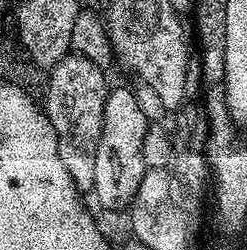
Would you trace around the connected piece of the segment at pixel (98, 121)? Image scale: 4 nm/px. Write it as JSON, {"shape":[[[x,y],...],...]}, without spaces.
{"shape":[[[67,53],[63,59],[59,61],[55,67],[49,68],[48,75],[50,80],[46,83],[46,103],[44,99],[44,110],[48,121],[52,121],[52,129],[56,129],[56,145],[58,146],[58,152],[60,153],[60,161],[64,164],[64,169],[68,169],[68,177],[72,177],[72,181],[78,187],[79,192],[90,193],[93,192],[94,182],[96,181],[96,149],[100,149],[100,133],[104,129],[104,101],[110,96],[112,87],[111,84],[106,84],[107,72],[103,68],[98,67],[86,56],[82,56],[75,53]]]}

